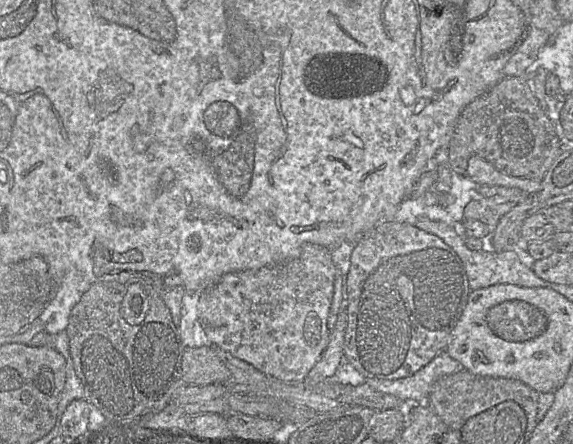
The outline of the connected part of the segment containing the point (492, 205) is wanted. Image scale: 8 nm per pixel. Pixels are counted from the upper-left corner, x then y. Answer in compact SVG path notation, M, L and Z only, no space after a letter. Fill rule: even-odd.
M474 199L465 206L463 220L481 221L489 227L492 233L501 217L507 214L516 204L507 200Z

